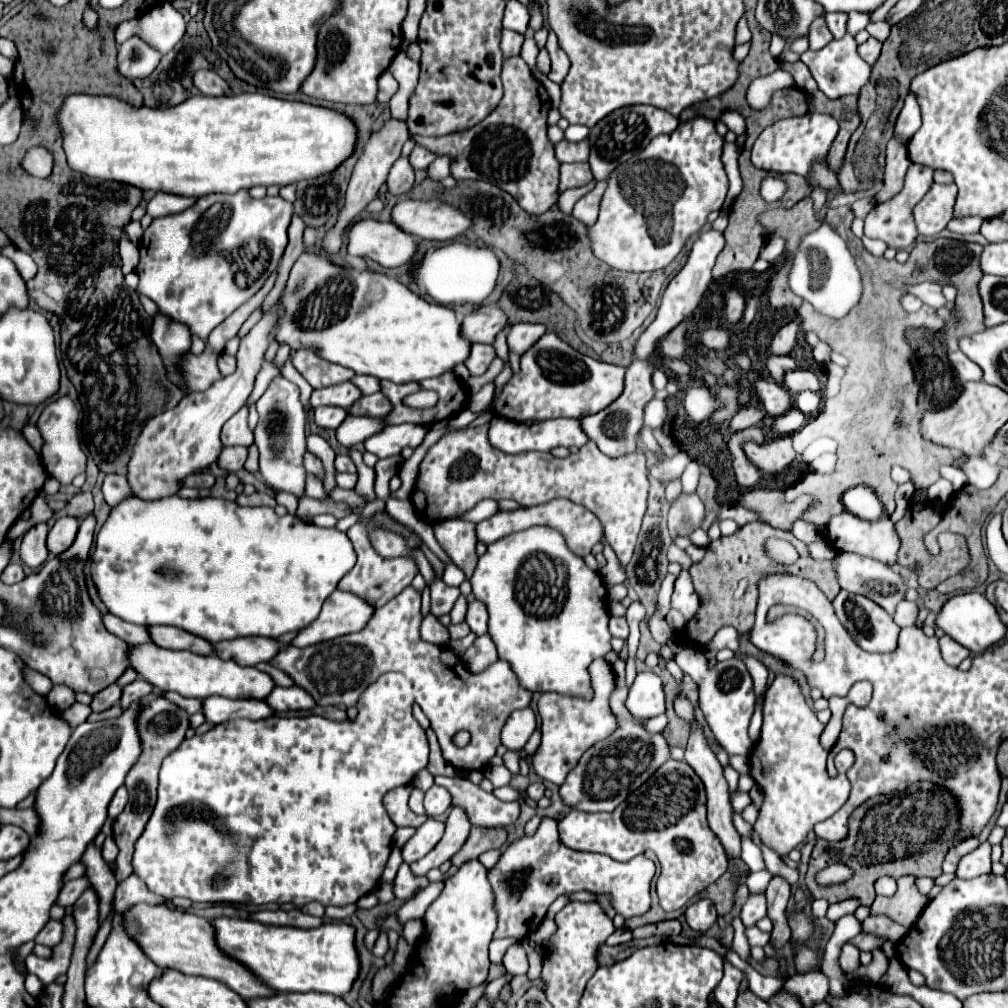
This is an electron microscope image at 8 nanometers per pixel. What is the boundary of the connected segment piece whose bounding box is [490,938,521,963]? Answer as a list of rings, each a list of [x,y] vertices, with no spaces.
[[[515,938],[493,939],[490,943],[490,961],[492,963],[502,963],[502,957],[504,957],[506,949],[520,941],[521,939]]]

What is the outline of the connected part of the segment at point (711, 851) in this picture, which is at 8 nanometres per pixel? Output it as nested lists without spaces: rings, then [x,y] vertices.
[[[668,759],[642,787],[638,787],[624,803],[612,813],[584,813],[580,817],[564,817],[564,823],[558,825],[560,841],[576,851],[604,853],[616,861],[628,861],[636,855],[642,855],[646,849],[652,849],[658,855],[662,873],[658,877],[658,897],[664,911],[676,911],[684,907],[694,895],[704,891],[716,879],[720,879],[728,869],[728,859],[716,835],[710,831],[706,821],[706,791],[702,779],[686,761]]]

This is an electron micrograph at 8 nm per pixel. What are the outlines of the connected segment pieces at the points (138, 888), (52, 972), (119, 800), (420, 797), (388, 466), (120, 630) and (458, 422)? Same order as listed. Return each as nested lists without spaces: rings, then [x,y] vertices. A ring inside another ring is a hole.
[[[132,873],[128,879],[118,883],[118,889],[114,895],[114,907],[120,913],[120,911],[126,911],[128,907],[132,907],[136,903],[164,903],[164,897],[156,897],[144,885],[144,881],[136,873]]]
[[[68,917],[68,931],[64,931],[64,943],[60,943],[60,947],[54,949],[54,957],[52,959],[40,959],[40,957],[29,954],[26,958],[26,969],[34,975],[38,975],[38,979],[44,985],[50,985],[58,975],[66,973],[68,963],[70,963],[70,955],[72,955],[72,939],[74,939],[76,927],[72,923],[72,917]]]
[[[120,787],[120,789],[116,791],[116,795],[114,795],[114,799],[112,799],[110,807],[108,807],[108,817],[110,817],[110,819],[116,819],[116,815],[118,815],[118,813],[124,809],[126,801],[128,801],[126,787]]]
[[[412,787],[412,793],[410,793],[410,809],[414,813],[418,813],[418,815],[424,815],[422,801],[424,801],[424,791],[418,789],[418,787]]]
[[[402,455],[378,459],[378,465],[374,467],[374,471],[376,471],[376,479],[374,479],[374,491],[376,491],[376,497],[388,499],[388,495],[390,495],[388,483],[390,483],[390,479],[392,479],[394,475],[400,473],[402,465],[404,465],[404,457],[402,457]]]
[[[102,613],[102,623],[112,635],[124,639],[126,643],[150,643],[152,641],[152,639],[148,639],[146,627],[126,623],[126,621],[122,621],[120,617],[116,617],[112,613]]]
[[[464,408],[460,413],[458,413],[458,415],[454,415],[454,417],[450,419],[449,425],[453,428],[463,428],[474,420],[473,417],[472,411],[468,408]]]

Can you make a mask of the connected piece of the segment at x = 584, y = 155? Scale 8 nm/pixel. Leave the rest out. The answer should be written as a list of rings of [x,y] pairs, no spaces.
[[[562,140],[554,145],[555,155],[559,162],[580,163],[586,162],[590,155],[590,146],[588,140],[573,143]]]

